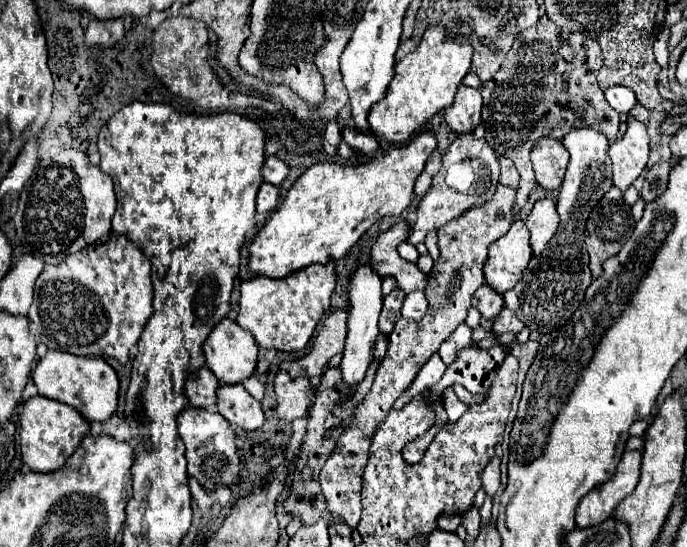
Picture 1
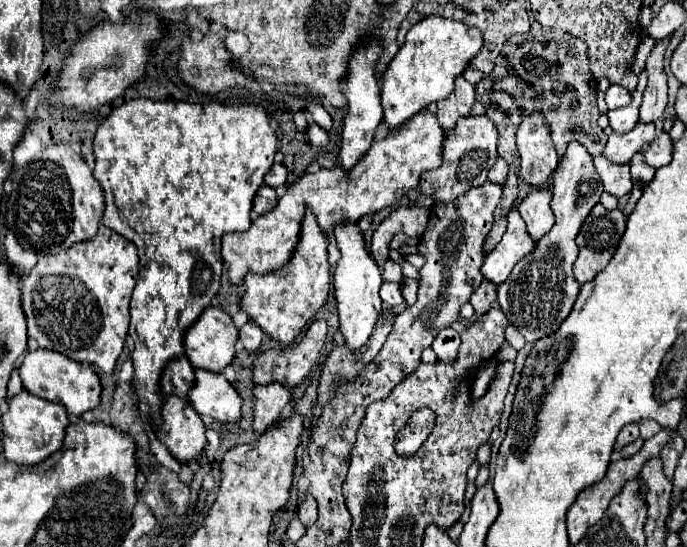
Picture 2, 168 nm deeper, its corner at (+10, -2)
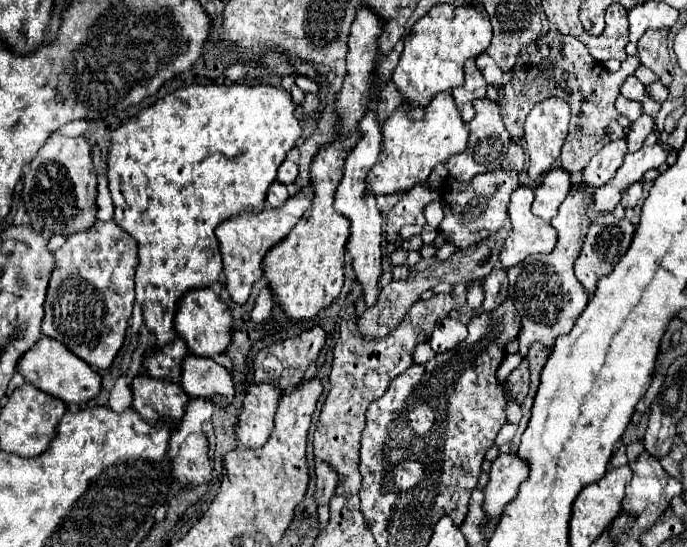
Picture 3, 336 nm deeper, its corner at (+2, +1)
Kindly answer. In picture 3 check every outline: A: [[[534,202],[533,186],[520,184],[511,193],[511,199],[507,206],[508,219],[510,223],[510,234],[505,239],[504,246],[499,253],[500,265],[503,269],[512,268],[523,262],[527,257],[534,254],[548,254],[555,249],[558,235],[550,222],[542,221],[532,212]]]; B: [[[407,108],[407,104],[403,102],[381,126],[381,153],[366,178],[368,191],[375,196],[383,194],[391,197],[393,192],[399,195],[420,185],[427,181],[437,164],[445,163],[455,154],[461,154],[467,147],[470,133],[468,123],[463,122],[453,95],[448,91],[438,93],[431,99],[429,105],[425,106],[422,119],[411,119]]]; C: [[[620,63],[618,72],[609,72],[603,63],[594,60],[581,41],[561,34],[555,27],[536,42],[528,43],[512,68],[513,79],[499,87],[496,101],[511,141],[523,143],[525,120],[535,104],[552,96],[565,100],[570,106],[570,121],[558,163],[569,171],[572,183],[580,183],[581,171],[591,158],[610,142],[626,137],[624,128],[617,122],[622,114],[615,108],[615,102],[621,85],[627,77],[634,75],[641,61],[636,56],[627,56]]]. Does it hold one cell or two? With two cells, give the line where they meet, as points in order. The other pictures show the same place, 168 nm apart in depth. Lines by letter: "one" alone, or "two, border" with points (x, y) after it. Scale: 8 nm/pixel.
A: one
B: one
C: one

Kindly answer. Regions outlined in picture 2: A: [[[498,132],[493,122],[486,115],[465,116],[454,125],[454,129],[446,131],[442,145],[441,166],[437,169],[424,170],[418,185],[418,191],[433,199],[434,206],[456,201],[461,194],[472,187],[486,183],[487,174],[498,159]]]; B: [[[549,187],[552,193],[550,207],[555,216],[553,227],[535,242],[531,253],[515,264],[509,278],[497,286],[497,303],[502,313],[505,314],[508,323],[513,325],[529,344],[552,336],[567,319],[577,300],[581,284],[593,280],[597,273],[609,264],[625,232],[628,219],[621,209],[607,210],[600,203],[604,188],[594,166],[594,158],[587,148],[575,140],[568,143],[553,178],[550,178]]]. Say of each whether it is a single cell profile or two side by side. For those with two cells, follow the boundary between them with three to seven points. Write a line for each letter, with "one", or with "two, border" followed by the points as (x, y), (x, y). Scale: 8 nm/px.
A: one
B: two, border (599, 202), (588, 212), (575, 238), (578, 253), (571, 270), (574, 278), (580, 284)

